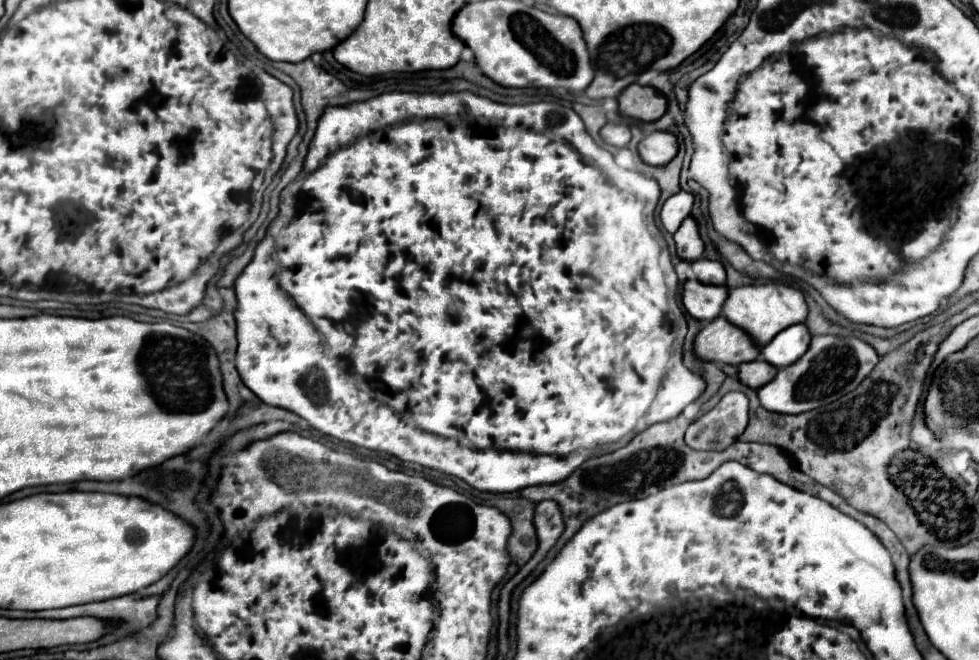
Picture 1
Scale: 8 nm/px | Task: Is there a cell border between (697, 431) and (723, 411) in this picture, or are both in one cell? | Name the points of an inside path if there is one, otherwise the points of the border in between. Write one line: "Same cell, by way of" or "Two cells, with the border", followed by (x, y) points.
Same cell, by way of (710, 418)

